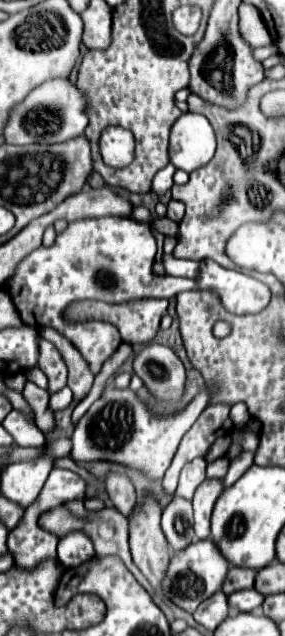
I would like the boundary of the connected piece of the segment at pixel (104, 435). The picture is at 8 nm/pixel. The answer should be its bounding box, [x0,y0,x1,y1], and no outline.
[70,386,209,480]

